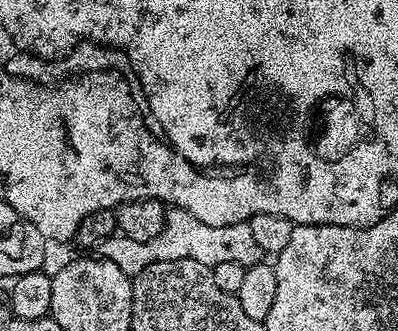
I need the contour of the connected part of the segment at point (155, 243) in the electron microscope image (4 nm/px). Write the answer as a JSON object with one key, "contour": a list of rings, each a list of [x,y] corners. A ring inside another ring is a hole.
{"contour":[[[172,208],[165,215],[162,234],[158,234],[158,238],[150,238],[150,242],[134,242],[134,238],[117,234],[106,238],[106,242],[100,244],[98,252],[103,259],[114,262],[127,276],[133,278],[154,262],[193,260],[209,266],[218,262],[238,262],[238,266],[249,268],[261,263],[266,256],[254,239],[247,222],[230,226],[210,226],[181,208]]]}

